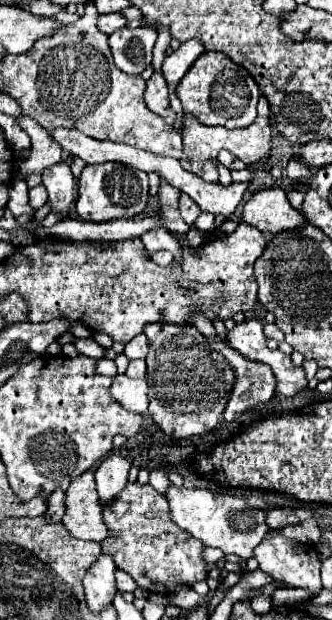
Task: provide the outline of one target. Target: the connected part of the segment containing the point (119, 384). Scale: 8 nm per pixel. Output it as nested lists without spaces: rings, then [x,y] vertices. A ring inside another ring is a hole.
[[[113,376],[111,384],[111,396],[129,412],[145,414],[149,406],[149,396],[147,396],[149,384],[145,378],[133,380],[129,376]]]

